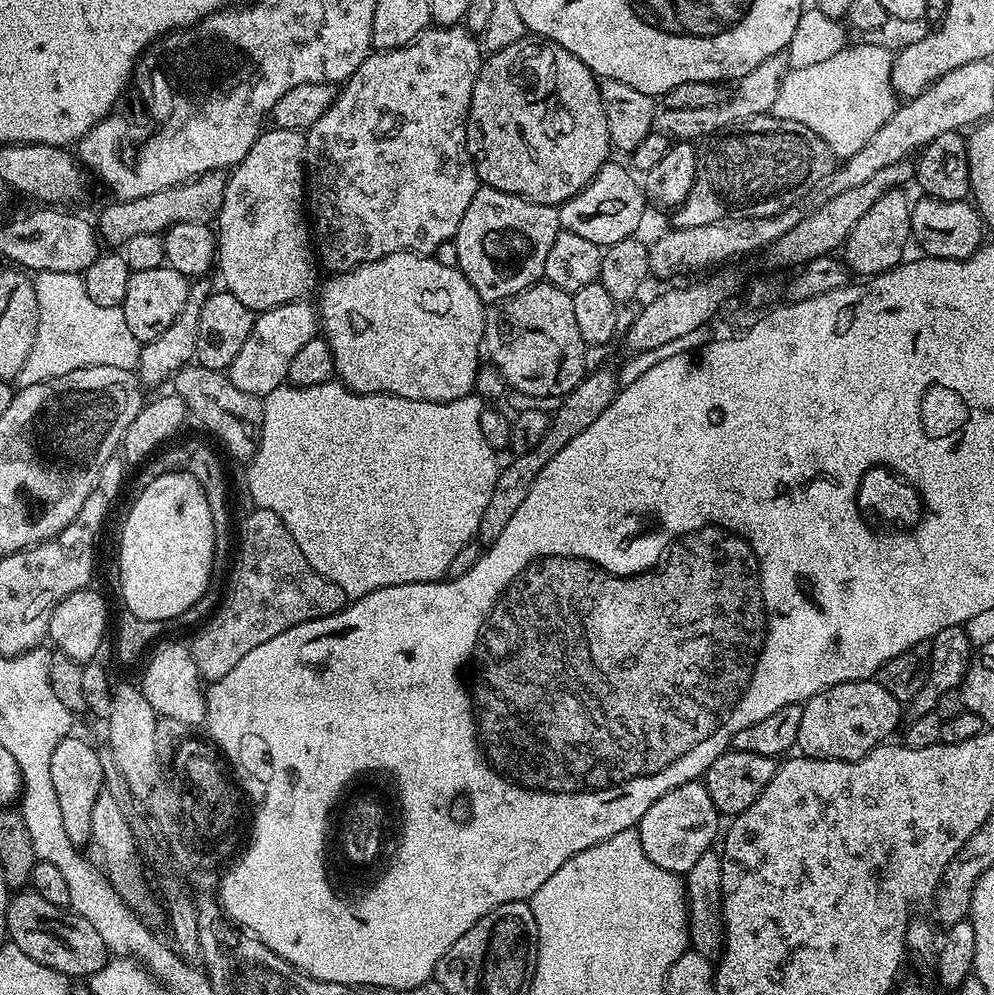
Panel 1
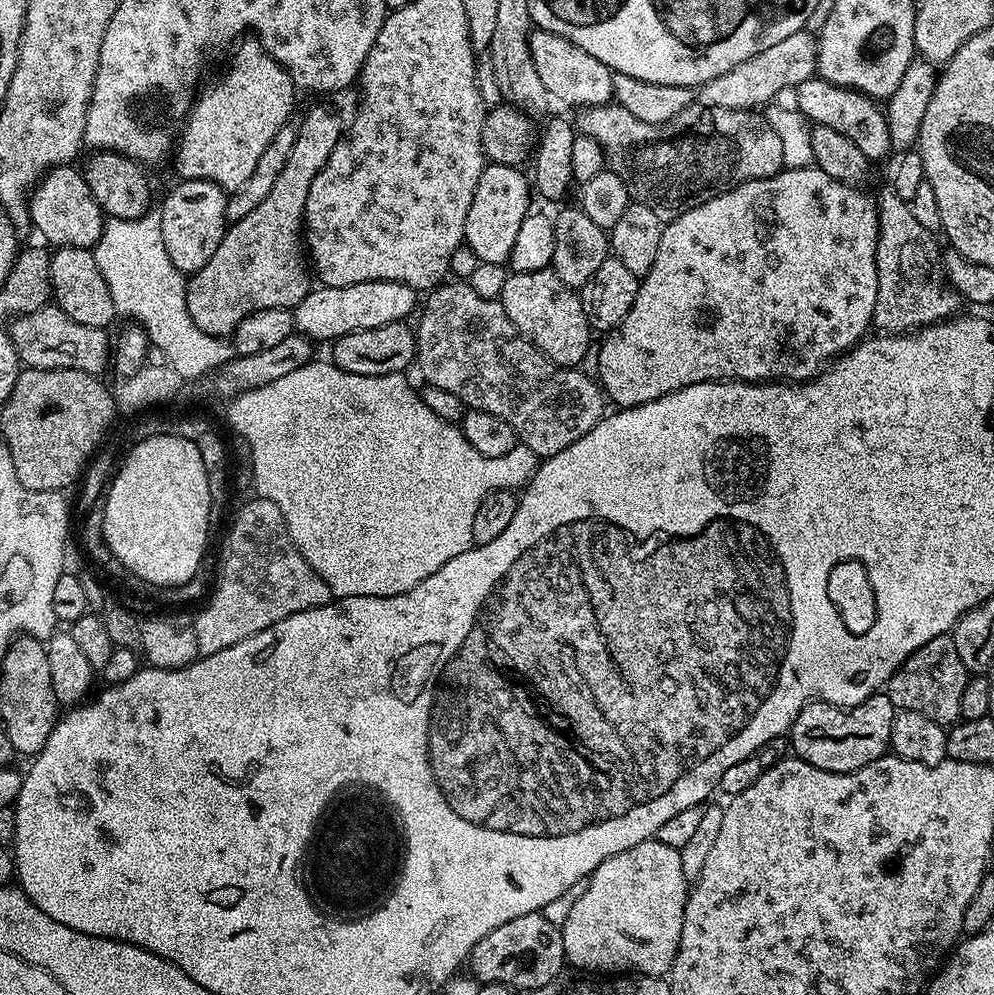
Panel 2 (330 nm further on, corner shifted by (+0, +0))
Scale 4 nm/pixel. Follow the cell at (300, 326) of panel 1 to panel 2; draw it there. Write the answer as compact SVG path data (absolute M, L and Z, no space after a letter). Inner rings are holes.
M385 280L358 282L354 286L341 288L316 286L309 290L306 298L302 298L302 302L298 302L298 306L292 312L292 322L299 335L307 336L313 342L319 340L331 342L337 340L339 336L358 330L370 330L378 326L407 321L409 319L407 316L418 308L416 299L418 293L415 288Z

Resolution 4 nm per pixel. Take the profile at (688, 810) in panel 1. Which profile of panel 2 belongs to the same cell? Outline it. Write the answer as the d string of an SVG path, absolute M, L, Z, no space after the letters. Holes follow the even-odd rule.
M656 839L643 840L638 842L638 846L630 846L630 850L622 850L622 854L614 854L614 858L606 858L592 871L592 875L587 877L582 898L570 906L570 914L566 914L566 922L562 925L562 942L564 943L564 958L569 965L576 968L585 968L588 974L639 974L641 976L667 977L672 970L672 963L680 949L680 939L682 938L682 922L684 921L684 911L690 891L690 881L682 874L682 858L680 849L662 846L662 842Z

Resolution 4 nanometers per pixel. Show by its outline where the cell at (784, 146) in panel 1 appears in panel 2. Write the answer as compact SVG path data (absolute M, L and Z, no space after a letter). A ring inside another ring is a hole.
M609 102L579 109L577 116L580 117L574 124L579 135L592 136L599 142L607 167L626 182L629 197L637 204L650 206L650 210L665 222L677 220L686 210L702 206L710 198L729 192L739 184L777 176L784 168L782 141L778 134L774 134L767 119L756 110L693 106L664 124L651 124L642 122L642 118L634 118L634 114L620 104Z

